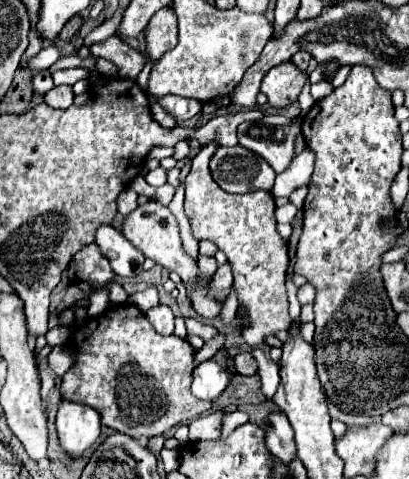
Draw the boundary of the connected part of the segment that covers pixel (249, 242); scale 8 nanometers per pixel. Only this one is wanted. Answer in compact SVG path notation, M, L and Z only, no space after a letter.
M218 141L208 143L202 147L202 151L192 159L192 171L186 177L186 201L184 201L184 211L190 219L192 225L192 235L198 241L212 241L220 251L226 253L228 263L232 265L234 273L234 289L238 295L238 307L244 311L238 311L236 319L238 321L248 321L248 325L238 323L236 329L244 337L248 345L260 345L264 343L266 337L276 337L278 331L288 331L288 325L292 325L290 315L288 315L288 297L286 297L286 267L288 267L288 245L276 231L276 205L274 197L270 191L250 191L244 195L230 195L218 187L218 183L210 175L210 159L212 153L218 149Z

